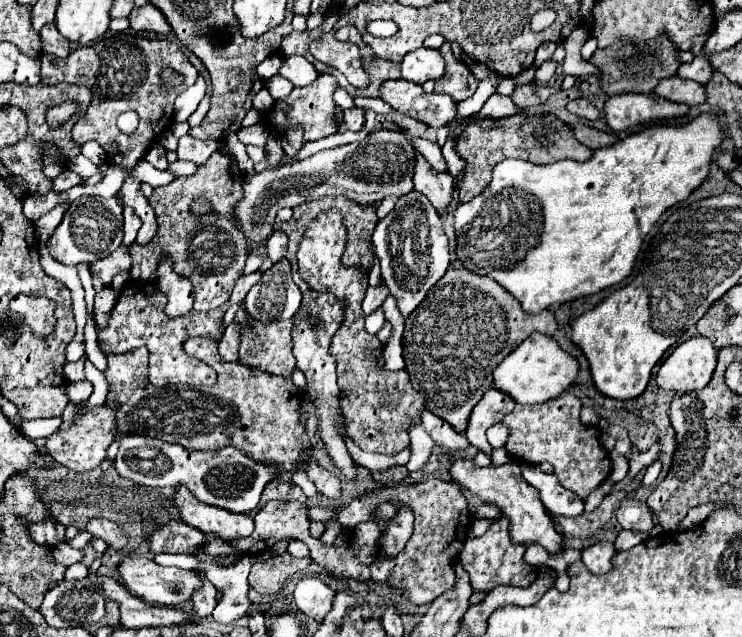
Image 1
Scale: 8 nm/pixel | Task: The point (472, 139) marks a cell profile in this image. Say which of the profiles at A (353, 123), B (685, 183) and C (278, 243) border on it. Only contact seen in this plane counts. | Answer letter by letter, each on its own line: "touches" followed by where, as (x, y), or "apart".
A: apart
B: touches (530, 163)
C: apart

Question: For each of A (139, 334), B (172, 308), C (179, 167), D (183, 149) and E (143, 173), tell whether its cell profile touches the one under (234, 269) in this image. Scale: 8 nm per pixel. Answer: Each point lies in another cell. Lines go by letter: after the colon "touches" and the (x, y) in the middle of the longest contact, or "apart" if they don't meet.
A: touches (223, 303)
B: touches (178, 275)
C: touches (190, 175)
D: touches (208, 157)
E: touches (167, 183)

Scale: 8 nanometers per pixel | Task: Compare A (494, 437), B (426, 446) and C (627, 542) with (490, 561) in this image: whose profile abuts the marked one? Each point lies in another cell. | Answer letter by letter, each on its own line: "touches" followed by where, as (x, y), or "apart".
A: apart
B: apart
C: apart

